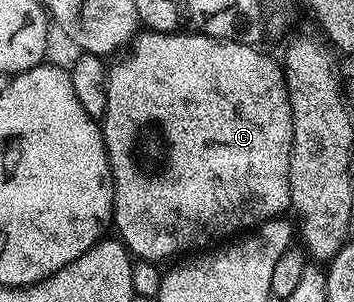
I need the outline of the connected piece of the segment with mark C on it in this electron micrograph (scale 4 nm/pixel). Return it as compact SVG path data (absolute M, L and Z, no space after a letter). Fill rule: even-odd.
M143 29L136 34L126 48L124 57L120 63L111 63L107 73L107 104L105 105L105 113L101 120L103 128L103 140L105 141L105 149L109 157L109 165L111 166L111 176L113 177L113 227L117 232L118 238L124 247L131 252L132 256L139 261L160 261L159 259L171 259L186 256L188 253L198 252L200 249L207 249L214 239L230 240L230 235L250 232L252 229L258 229L263 223L270 219L280 218L284 214L283 210L291 207L291 190L289 189L289 161L291 160L291 146L293 145L293 113L291 112L291 102L289 101L289 93L287 92L287 82L283 76L282 66L278 62L275 63L266 55L265 52L259 51L258 46L250 43L234 43L228 39L214 39L208 35L196 35L194 33L172 33L170 31L152 31Z

